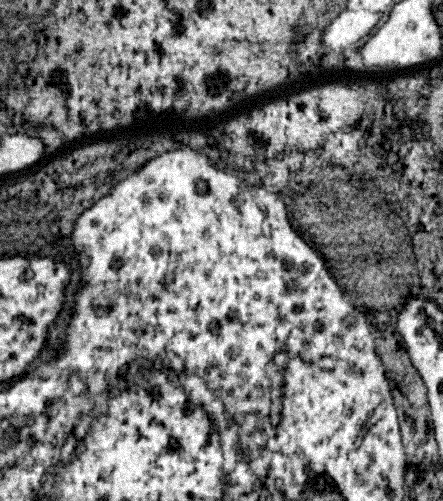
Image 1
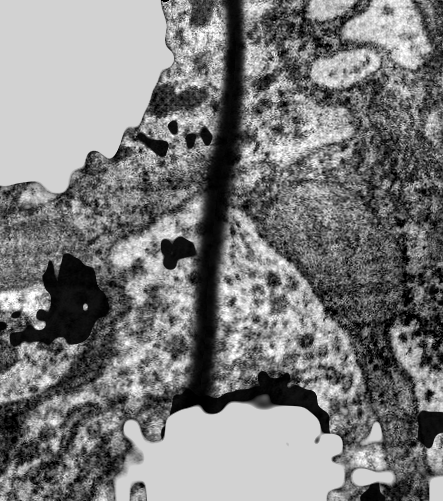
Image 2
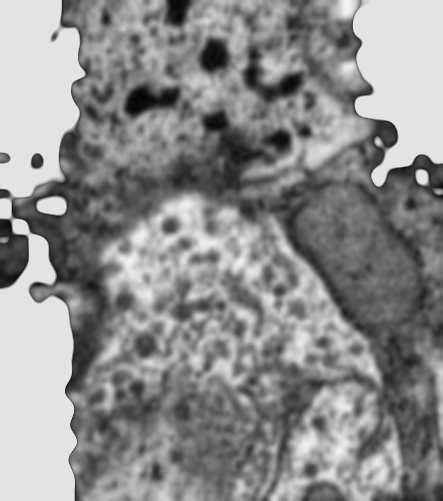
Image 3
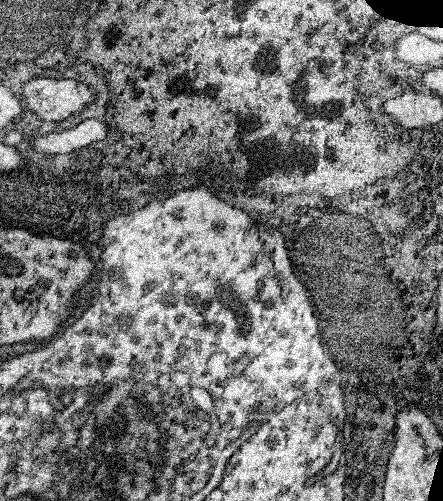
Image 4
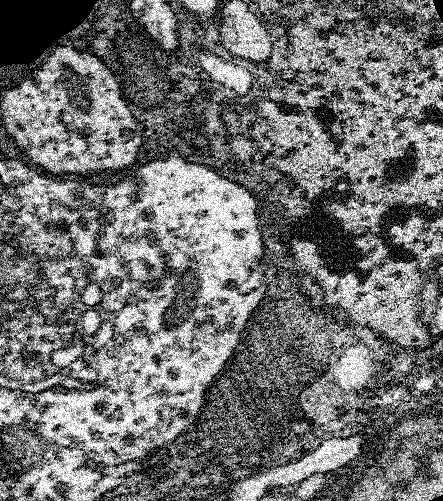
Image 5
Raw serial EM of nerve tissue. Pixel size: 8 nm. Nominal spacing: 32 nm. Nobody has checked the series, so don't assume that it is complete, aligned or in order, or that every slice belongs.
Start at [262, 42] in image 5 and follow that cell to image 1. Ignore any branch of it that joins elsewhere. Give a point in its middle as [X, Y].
[7, 161]

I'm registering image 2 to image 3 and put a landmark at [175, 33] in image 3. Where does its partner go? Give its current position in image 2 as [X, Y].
[200, 35]

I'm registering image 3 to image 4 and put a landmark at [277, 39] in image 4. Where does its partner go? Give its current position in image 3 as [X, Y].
[221, 32]

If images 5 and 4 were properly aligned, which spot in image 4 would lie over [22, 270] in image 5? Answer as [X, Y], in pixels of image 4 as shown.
[115, 420]

